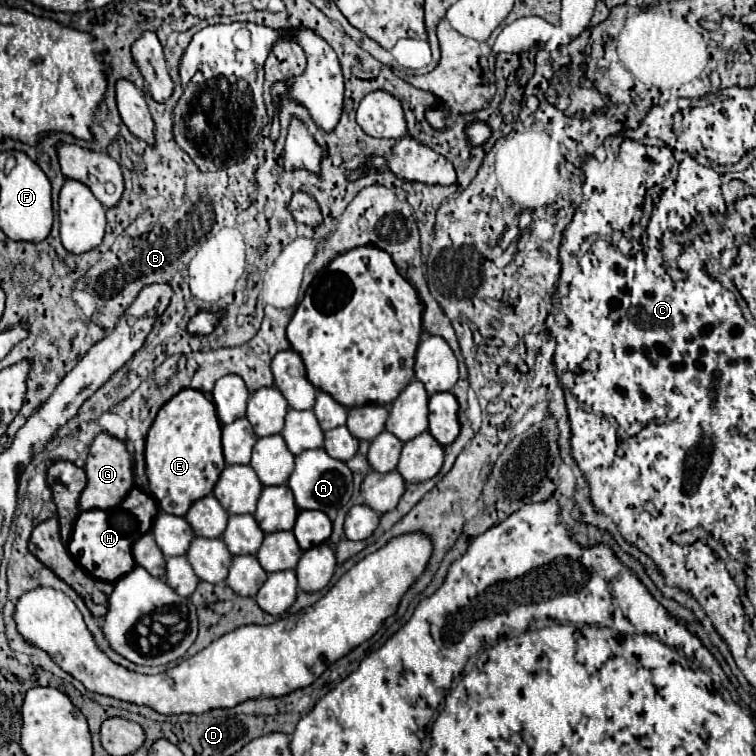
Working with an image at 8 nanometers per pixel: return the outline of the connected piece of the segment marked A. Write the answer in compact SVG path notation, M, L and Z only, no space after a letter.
M309 449L305 453L299 453L295 457L295 469L287 485L293 491L299 509L317 509L323 513L329 513L333 509L337 511L351 499L353 493L353 477L349 467L343 461L329 457L325 449Z

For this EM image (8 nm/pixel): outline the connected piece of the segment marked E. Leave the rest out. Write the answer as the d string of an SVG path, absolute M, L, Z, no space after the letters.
M179 391L159 409L145 443L145 473L157 507L163 513L183 517L195 501L213 491L223 469L221 429L213 403L201 391Z

